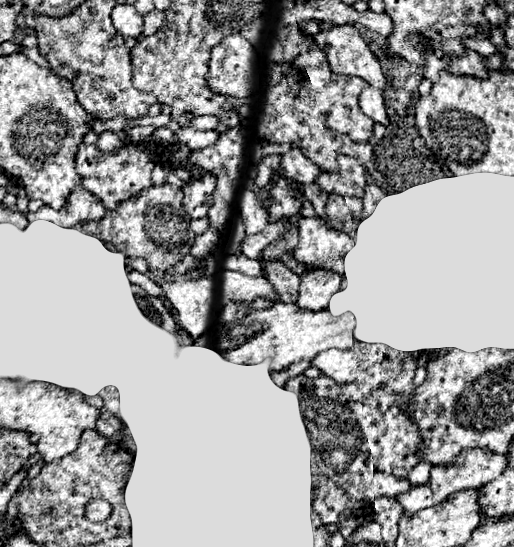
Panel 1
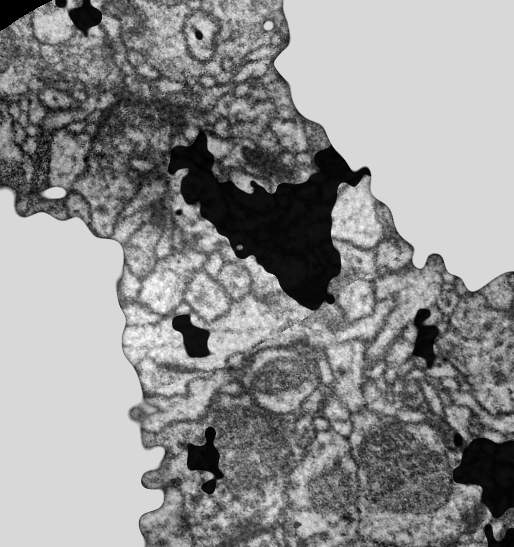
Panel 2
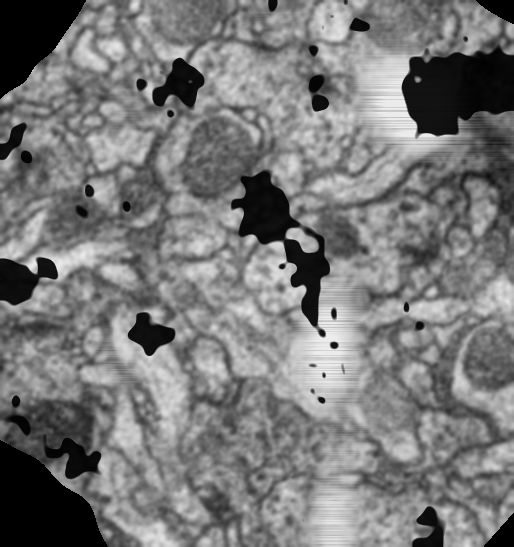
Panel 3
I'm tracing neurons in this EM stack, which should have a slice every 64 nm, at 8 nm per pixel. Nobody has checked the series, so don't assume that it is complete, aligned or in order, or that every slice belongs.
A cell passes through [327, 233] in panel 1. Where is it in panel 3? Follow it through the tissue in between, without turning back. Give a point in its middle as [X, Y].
[379, 406]

